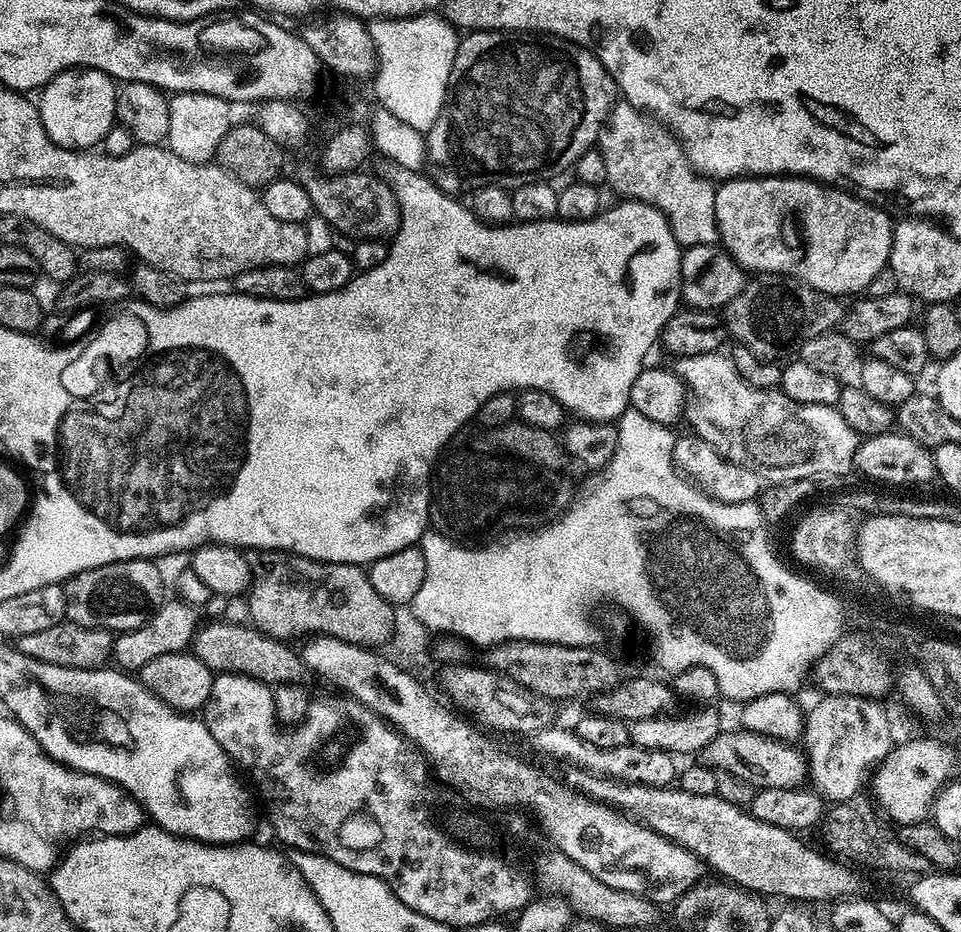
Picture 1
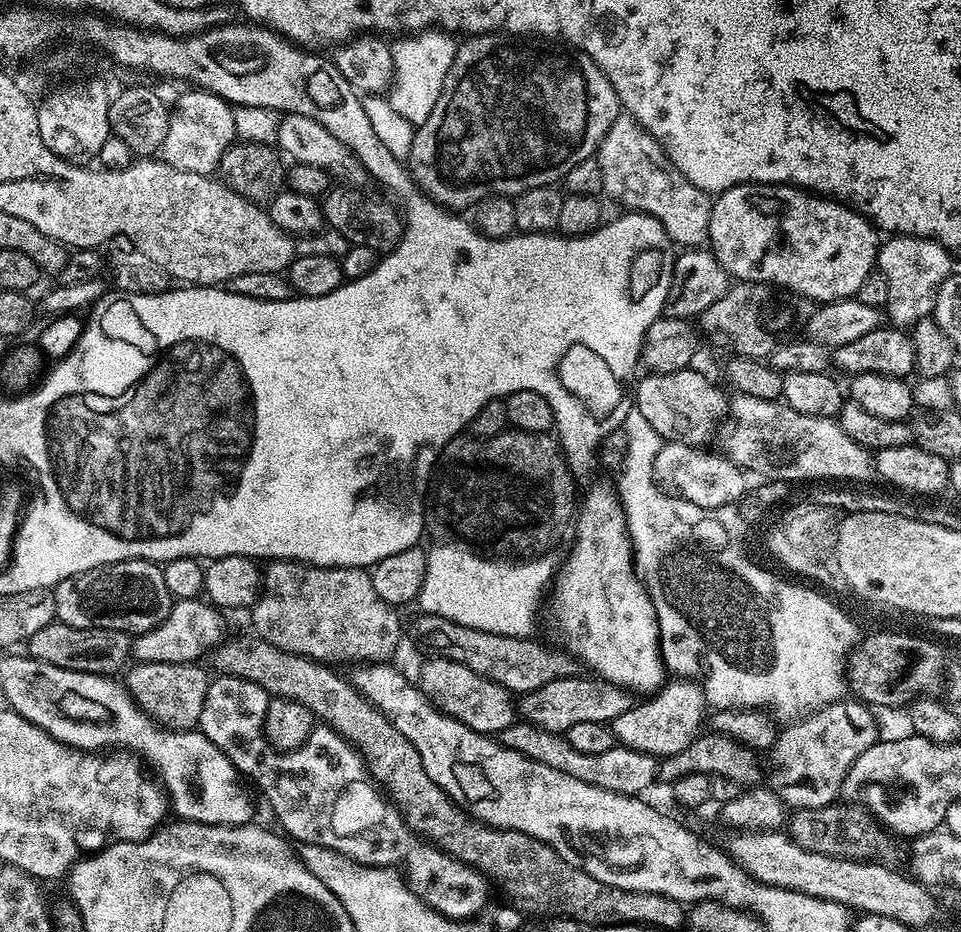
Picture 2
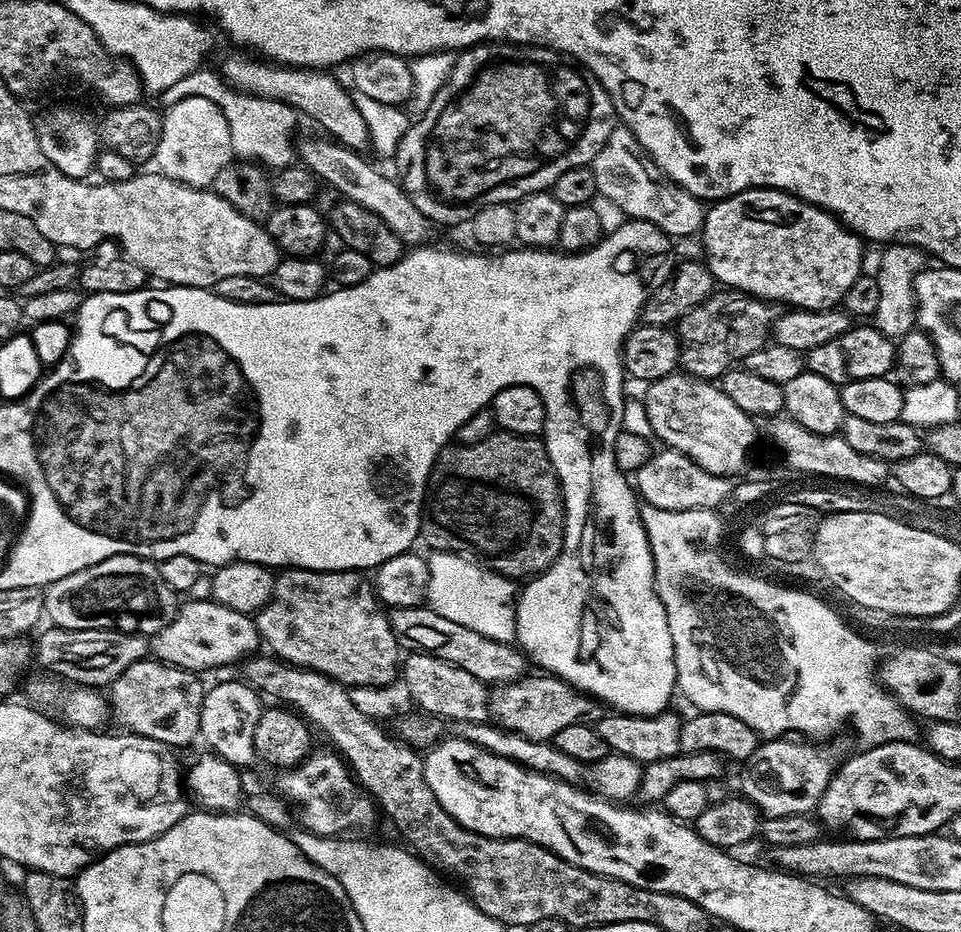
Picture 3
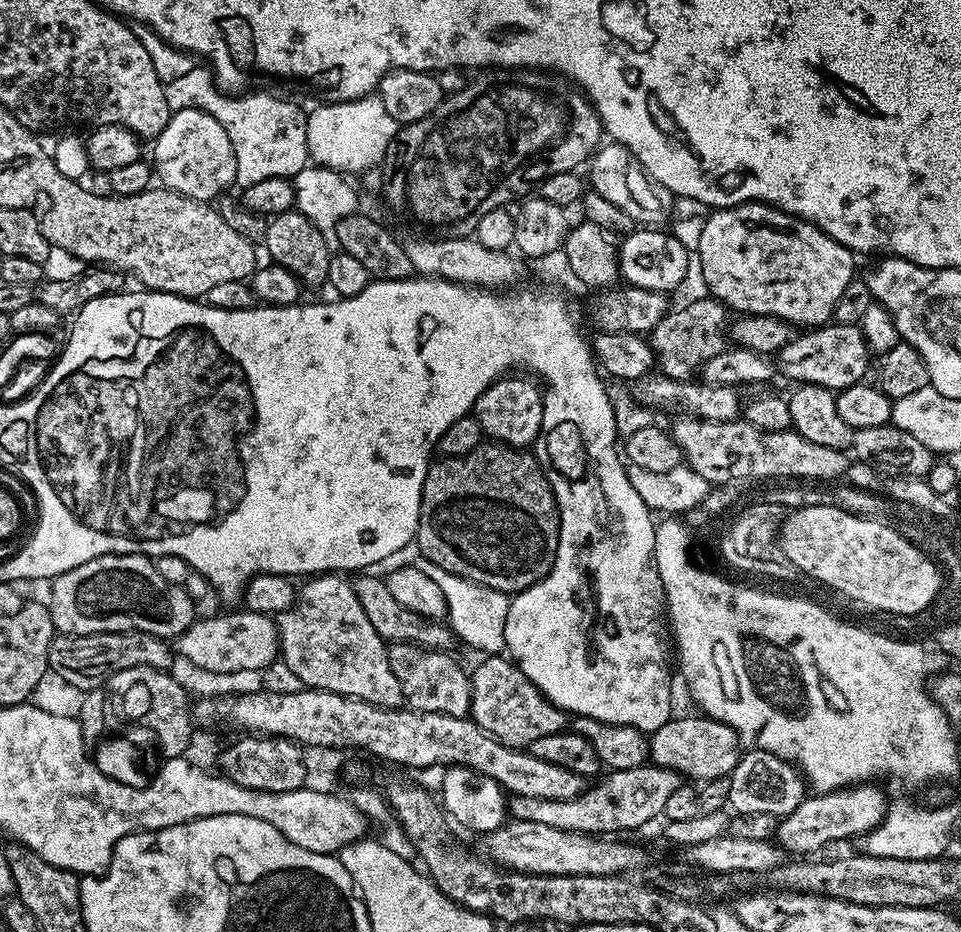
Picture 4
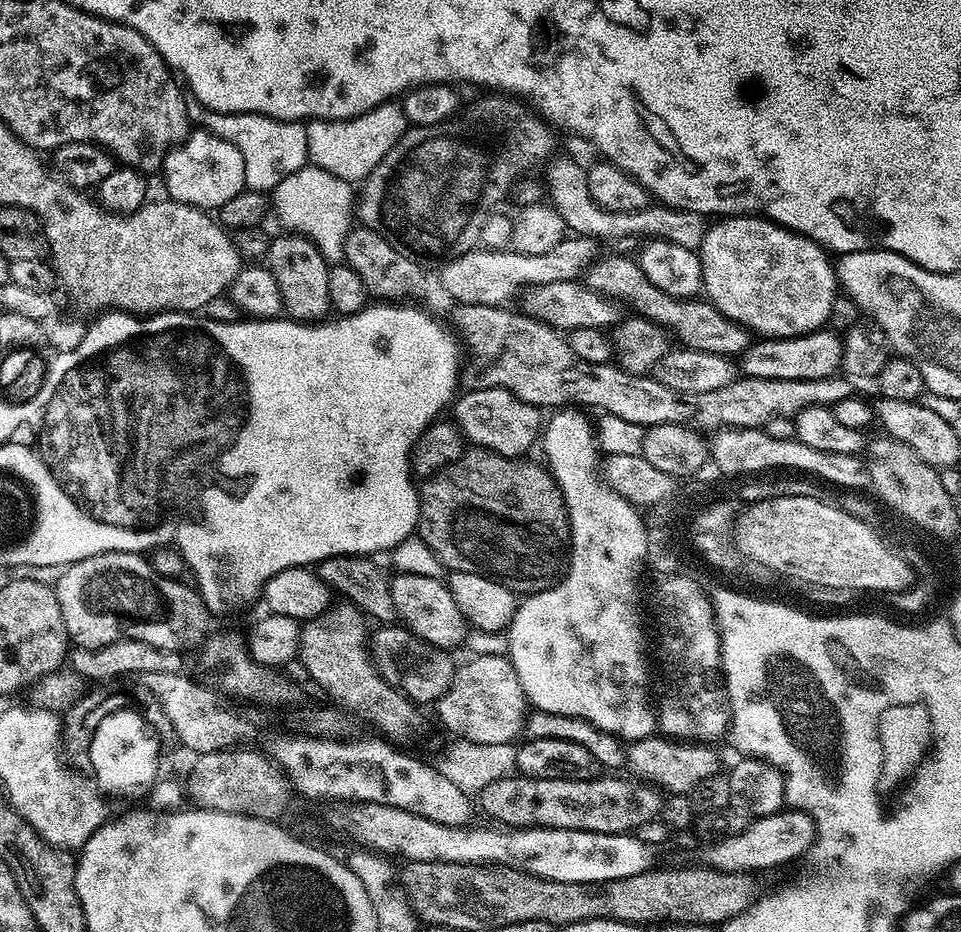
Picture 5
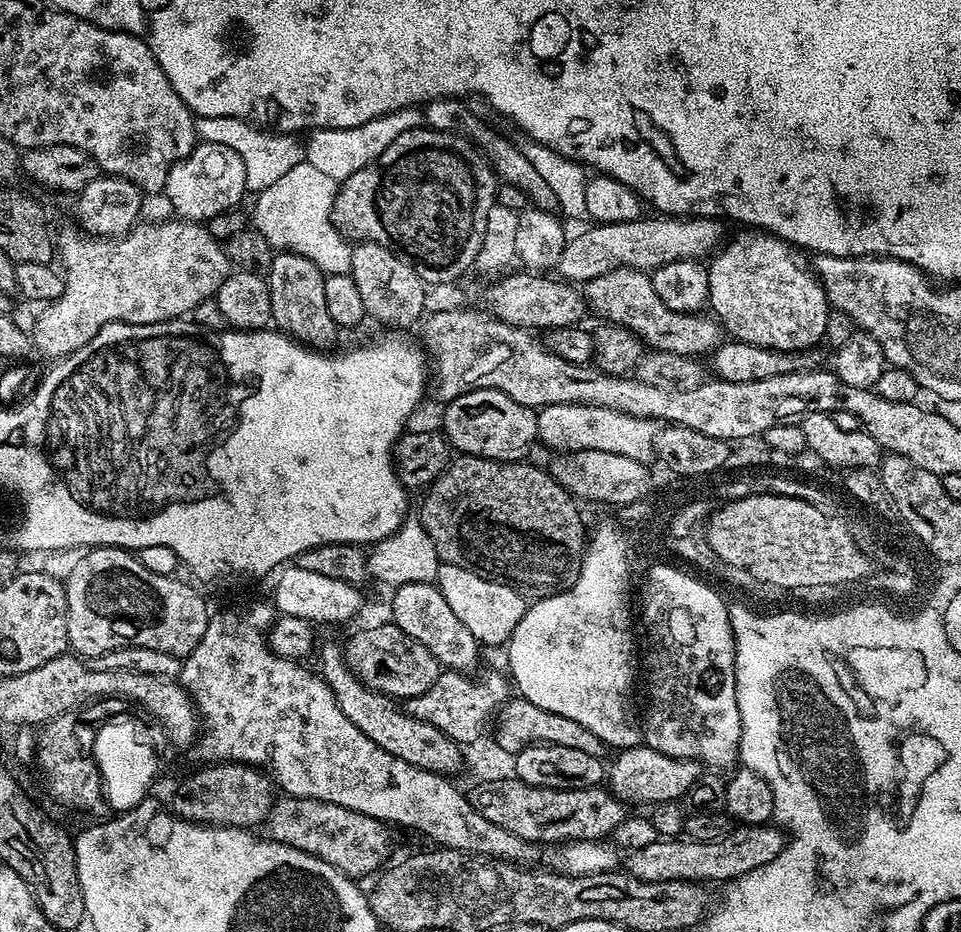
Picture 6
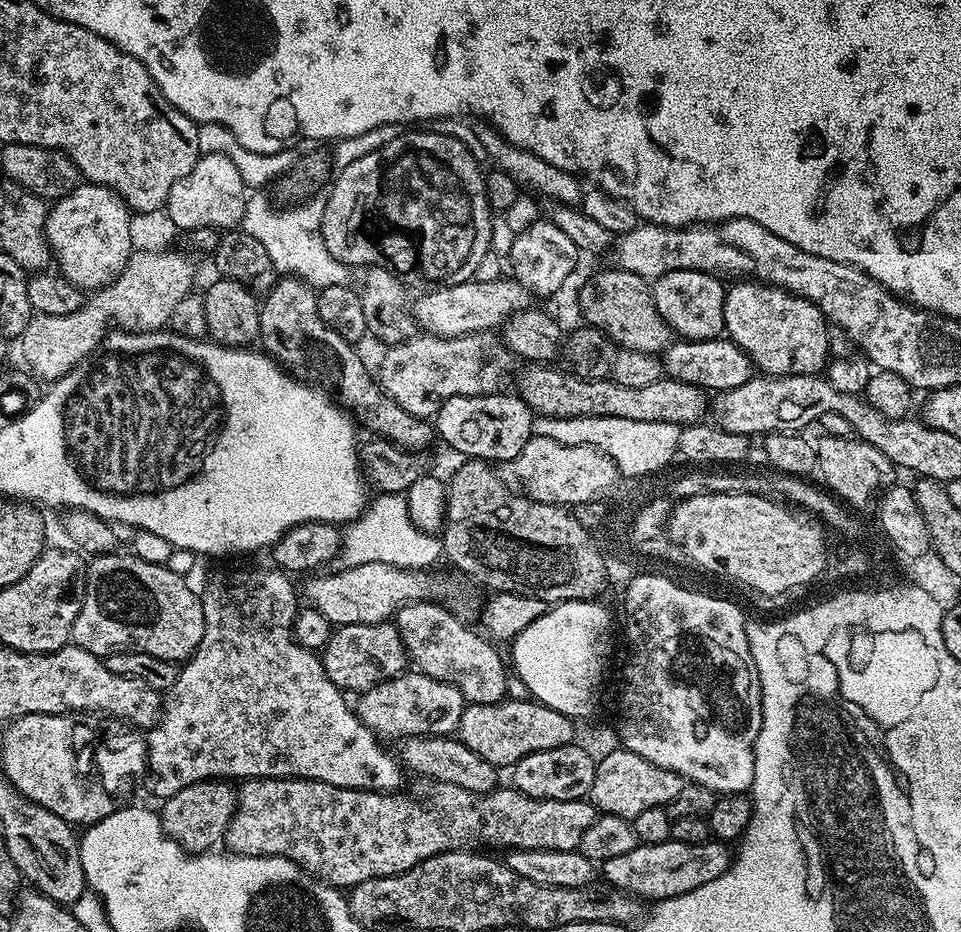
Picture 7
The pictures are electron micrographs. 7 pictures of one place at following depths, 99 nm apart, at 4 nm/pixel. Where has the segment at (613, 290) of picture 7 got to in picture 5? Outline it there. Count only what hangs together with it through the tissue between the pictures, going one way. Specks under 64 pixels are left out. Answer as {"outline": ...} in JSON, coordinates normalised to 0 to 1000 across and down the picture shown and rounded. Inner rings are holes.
{"outline":[[[629,275],[625,279],[623,277],[617,278],[610,289],[610,304],[613,309],[622,311],[627,318],[644,322],[657,332],[661,338],[671,339],[673,343],[680,343],[682,348],[690,349],[702,362],[704,359],[708,363],[707,368],[713,373],[735,376],[743,380],[770,384],[773,383],[774,377],[785,367],[783,356],[768,345],[764,345],[764,341],[755,341],[755,337],[748,335],[736,321],[709,320],[685,311],[685,307],[681,307],[681,303],[676,303],[676,298],[672,298],[672,294],[666,289],[665,282],[659,276],[658,279],[653,275]]]}

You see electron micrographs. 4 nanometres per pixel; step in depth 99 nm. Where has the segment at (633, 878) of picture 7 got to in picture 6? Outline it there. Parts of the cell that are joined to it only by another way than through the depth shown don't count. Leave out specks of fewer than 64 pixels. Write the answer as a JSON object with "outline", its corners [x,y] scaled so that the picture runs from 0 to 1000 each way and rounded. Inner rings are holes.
{"outline":[[[780,884],[766,886],[755,899],[747,899],[747,903],[722,903],[715,899],[684,899],[676,908],[668,908],[668,912],[652,915],[655,940],[668,946],[701,946],[702,944],[722,944],[738,946],[749,944],[757,946],[766,944],[772,938],[780,938],[780,933],[789,933],[789,929],[797,929],[812,915],[818,905],[818,897],[811,887],[798,884]]]}

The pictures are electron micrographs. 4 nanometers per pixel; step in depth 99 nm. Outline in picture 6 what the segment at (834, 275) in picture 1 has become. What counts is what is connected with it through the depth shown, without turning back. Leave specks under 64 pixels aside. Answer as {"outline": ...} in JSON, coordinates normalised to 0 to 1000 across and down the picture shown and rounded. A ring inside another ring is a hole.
{"outline":[[[770,247],[736,280],[737,326],[750,353],[761,364],[780,367],[801,376],[839,378],[857,365],[864,327],[857,309],[844,291],[831,283],[834,271],[811,253],[794,247]]]}

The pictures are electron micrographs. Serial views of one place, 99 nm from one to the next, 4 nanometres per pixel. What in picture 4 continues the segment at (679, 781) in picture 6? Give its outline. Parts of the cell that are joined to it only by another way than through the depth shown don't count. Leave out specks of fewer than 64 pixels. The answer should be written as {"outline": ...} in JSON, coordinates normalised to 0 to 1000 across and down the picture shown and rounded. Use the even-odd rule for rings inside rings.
{"outline":[[[732,766],[723,767],[704,767],[702,770],[695,773],[693,779],[685,779],[685,783],[677,786],[674,793],[675,817],[689,822],[693,826],[701,826],[708,834],[715,835],[720,839],[732,839],[742,837],[743,835],[751,835],[752,833],[761,833],[764,822],[768,822],[772,810],[770,789],[755,775],[747,775],[746,773],[742,773],[740,768]]]}

